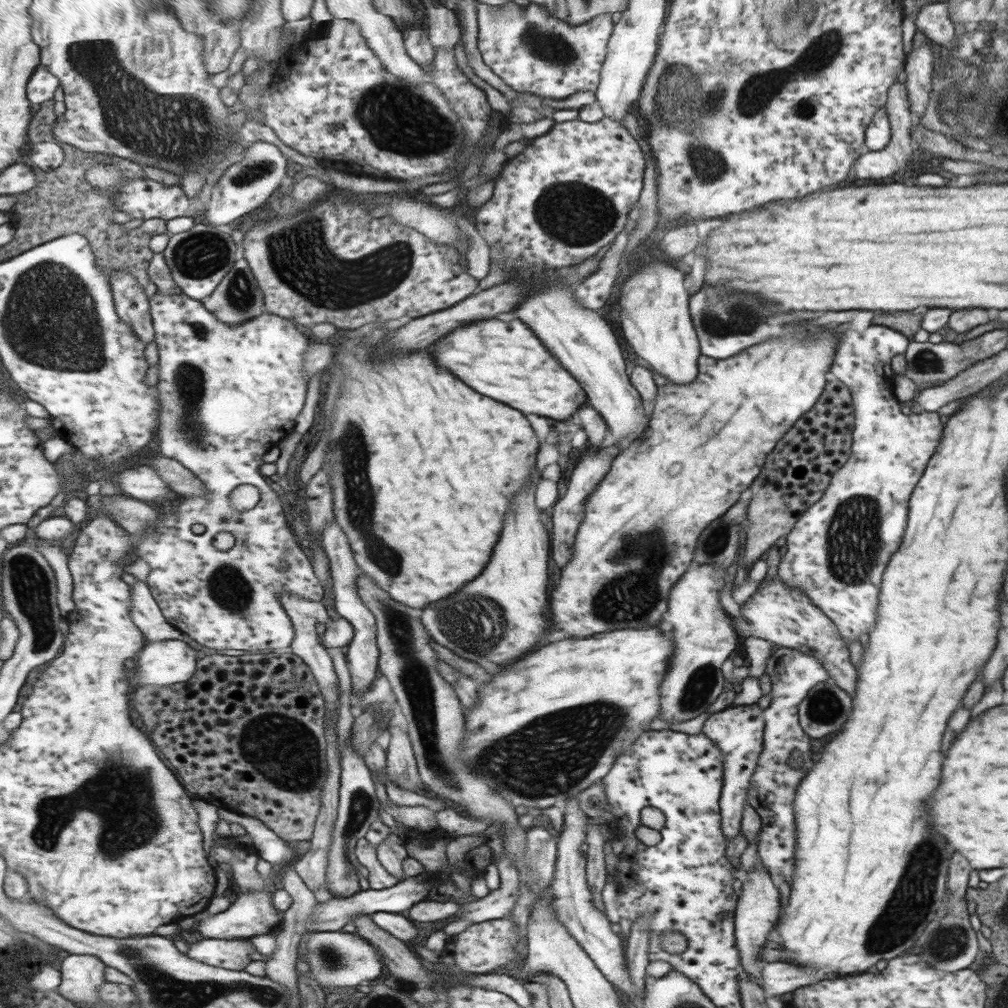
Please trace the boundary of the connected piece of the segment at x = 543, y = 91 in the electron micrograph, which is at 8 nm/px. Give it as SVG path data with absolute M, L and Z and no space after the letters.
M514 2L509 5L482 5L481 3L477 6L477 22L479 33L477 37L477 47L478 50L482 54L482 58L484 59L484 63L486 63L494 74L497 74L508 86L512 87L513 90L518 93L529 92L539 96L541 98L566 98L566 96L572 96L572 94L576 94L576 92L595 92L597 90L597 86L599 86L599 80L602 78L602 68L604 67L604 63L606 62L608 44L610 43L610 34L612 34L612 15L610 13L600 14L595 16L592 20L588 22L584 22L579 25L571 25L568 24L567 21L560 20L558 17L553 17L548 14L547 10L544 10L544 7L539 5L538 3L530 2L528 7L522 7Z

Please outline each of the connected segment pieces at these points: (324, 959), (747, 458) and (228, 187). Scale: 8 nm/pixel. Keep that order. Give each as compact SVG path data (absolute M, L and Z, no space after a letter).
M343 931L336 932L312 932L308 933L310 940L307 943L308 954L305 957L309 960L310 965L307 969L312 968L316 980L320 982L326 992L330 988L342 988L340 992L352 994L355 992L354 987L360 982L374 980L382 974L381 956L378 956L375 948L368 946L367 939L362 938L357 933L348 933Z
M822 334L820 338L814 338L814 340L810 340L810 342L804 342L800 336L798 338L794 338L794 336L786 336L786 338L778 338L778 340L768 340L768 342L764 342L764 344L756 344L756 348L754 346L747 348L748 352L744 352L744 354L740 354L740 356L736 356L736 360L712 360L712 358L707 356L701 356L699 360L699 374L700 380L694 380L692 384L682 384L682 386L678 386L680 390L676 390L676 384L674 384L668 377L659 375L655 373L654 369L651 371L654 373L655 383L658 385L657 396L651 407L652 412L651 417L652 426L648 427L648 430L643 434L643 437L632 441L628 446L622 448L619 452L618 456L615 456L612 461L610 476L606 476L600 482L600 492L596 492L596 496L592 496L592 504L588 504L588 520L584 520L584 528L580 528L580 544L576 544L576 560L572 560L572 564L568 566L568 568L557 569L556 573L558 574L556 592L552 591L552 620L556 620L556 630L564 630L568 636L572 636L572 638L576 638L576 632L578 632L578 638L584 638L584 636L592 636L592 634L598 634L598 632L610 632L610 630L624 630L624 628L656 628L660 627L660 624L664 624L664 615L668 612L669 603L671 600L671 590L672 587L675 586L676 583L679 582L680 579L683 578L684 575L687 574L688 569L692 568L693 564L696 564L695 561L695 549L698 547L698 540L702 537L702 532L706 530L707 526L714 522L714 520L719 519L733 504L737 504L739 502L740 495L743 494L743 491L746 491L750 488L751 484L754 482L754 479L758 474L760 474L760 468L764 466L764 460L766 460L766 454L768 452L772 452L772 448L778 444L778 440L792 428L792 424L794 424L804 413L808 412L814 404L816 404L816 400L819 400L819 396L824 392L824 386L826 386L826 372L830 370L830 364L834 360L834 348L836 348L836 336L832 336L832 334Z
M264 141L252 144L242 162L231 166L213 188L212 198L205 214L207 220L213 225L222 226L232 224L238 218L258 210L282 186L286 174L288 174L288 160L276 144Z

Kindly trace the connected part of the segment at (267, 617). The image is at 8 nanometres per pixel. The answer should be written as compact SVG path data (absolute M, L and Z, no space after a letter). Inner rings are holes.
M156 292L151 296L151 305L161 350L158 384L162 386L160 390L164 396L164 428L160 428L162 452L194 470L205 482L209 494L180 496L174 504L166 506L168 514L162 516L158 530L142 536L140 556L152 566L148 583L168 620L188 634L196 645L216 650L234 648L234 652L290 650L297 630L284 608L281 594L290 591L321 601L326 597L326 590L316 572L311 552L301 546L293 527L288 526L280 492L268 484L262 468L264 456L295 432L296 420L308 402L309 378L304 366L310 338L302 334L302 327L294 319L286 319L278 313L266 312L260 318L232 328L217 318L203 301L185 293ZM242 484L262 488L264 496L252 510L239 511L230 500L234 490ZM230 524L237 543L229 551L222 552L212 544L220 532L230 532ZM196 526L206 528L206 532L198 536L212 538L192 538Z

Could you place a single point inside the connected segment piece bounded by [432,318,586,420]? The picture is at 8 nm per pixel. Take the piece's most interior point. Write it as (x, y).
(505, 360)

